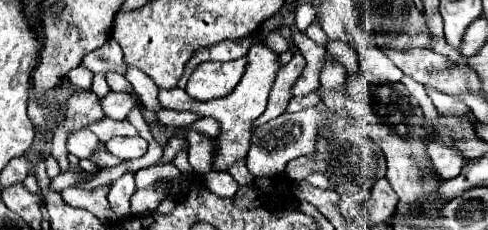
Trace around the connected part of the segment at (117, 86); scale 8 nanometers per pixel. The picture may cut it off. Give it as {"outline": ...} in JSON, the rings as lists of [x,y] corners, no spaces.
{"outline":[[[108,72],[108,74],[104,74],[104,76],[106,76],[106,80],[108,80],[108,84],[110,84],[112,90],[128,92],[134,97],[134,99],[138,99],[137,93],[123,75]]]}

